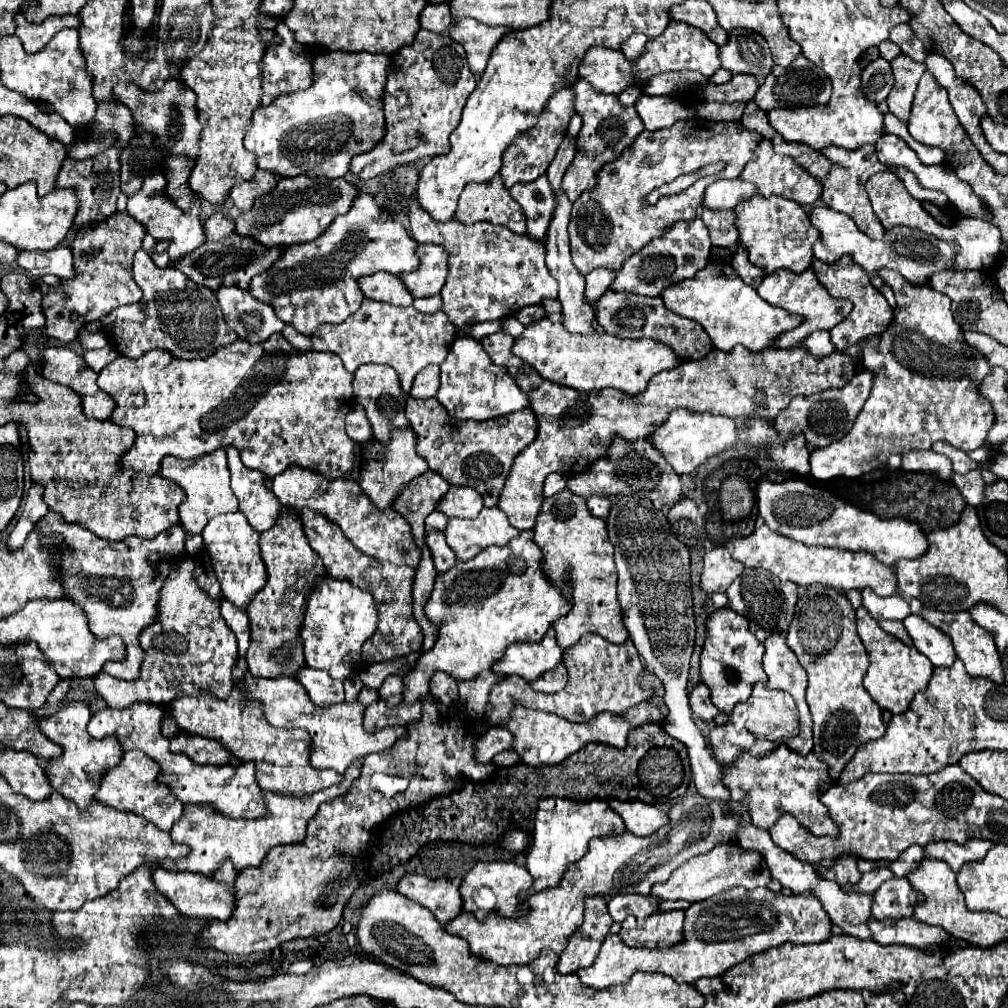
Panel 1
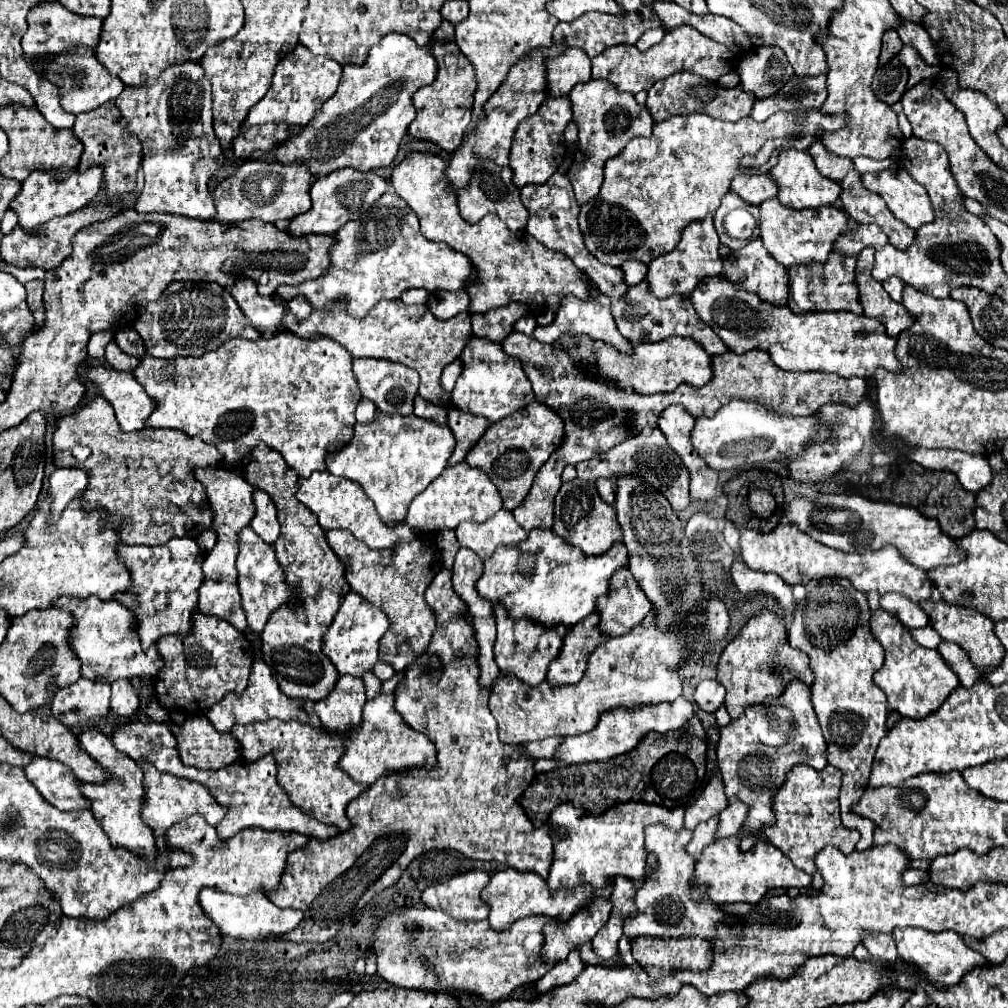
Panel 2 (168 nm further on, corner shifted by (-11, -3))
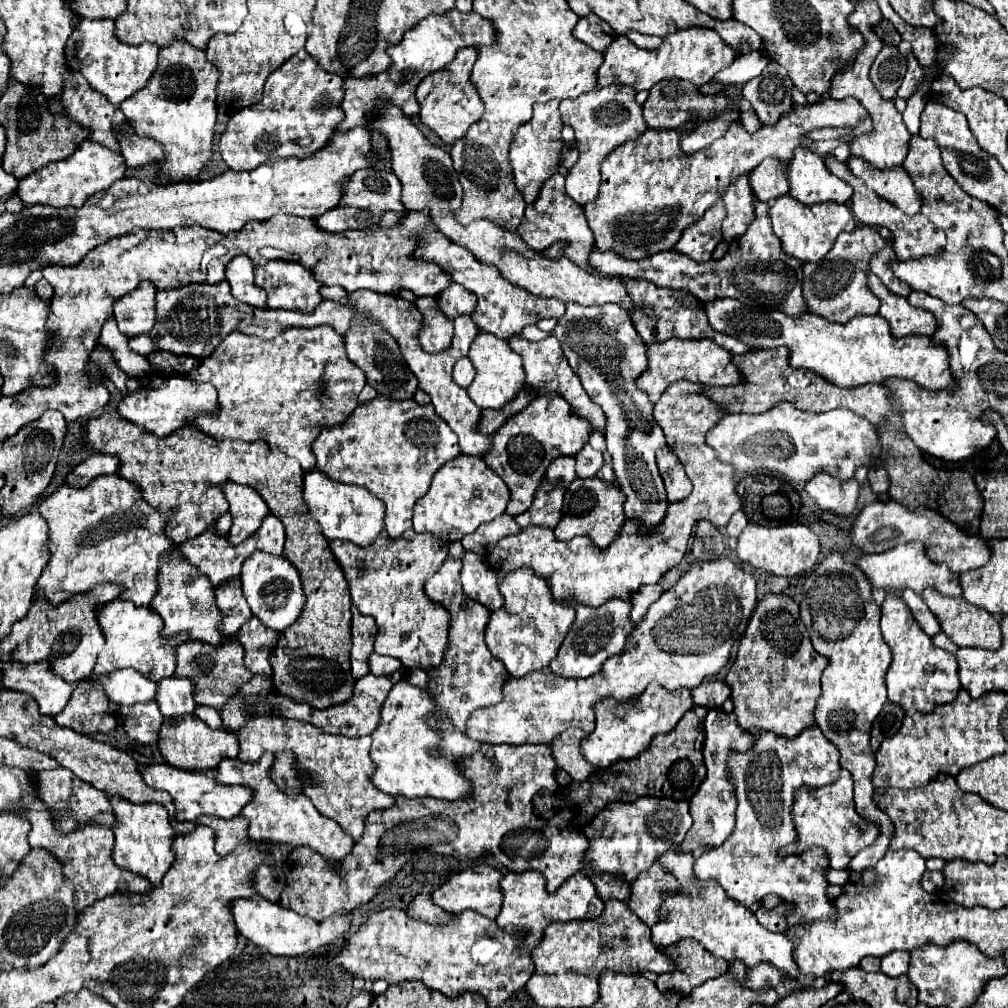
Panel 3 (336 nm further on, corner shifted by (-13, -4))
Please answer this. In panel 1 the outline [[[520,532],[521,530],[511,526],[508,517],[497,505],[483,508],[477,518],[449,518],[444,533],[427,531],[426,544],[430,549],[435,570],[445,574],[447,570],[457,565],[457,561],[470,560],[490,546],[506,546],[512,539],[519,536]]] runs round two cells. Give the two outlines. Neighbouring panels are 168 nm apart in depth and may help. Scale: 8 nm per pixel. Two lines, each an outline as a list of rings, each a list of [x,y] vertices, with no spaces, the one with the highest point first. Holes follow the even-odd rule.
[[[497,505],[483,508],[477,518],[449,518],[444,530],[444,537],[451,550],[454,550],[457,561],[466,561],[490,546],[506,546],[512,539],[519,536],[520,532],[521,530],[511,526],[508,517]]]
[[[427,531],[426,544],[430,549],[433,564],[438,573],[445,574],[447,570],[457,565],[456,554],[446,543],[443,532]]]

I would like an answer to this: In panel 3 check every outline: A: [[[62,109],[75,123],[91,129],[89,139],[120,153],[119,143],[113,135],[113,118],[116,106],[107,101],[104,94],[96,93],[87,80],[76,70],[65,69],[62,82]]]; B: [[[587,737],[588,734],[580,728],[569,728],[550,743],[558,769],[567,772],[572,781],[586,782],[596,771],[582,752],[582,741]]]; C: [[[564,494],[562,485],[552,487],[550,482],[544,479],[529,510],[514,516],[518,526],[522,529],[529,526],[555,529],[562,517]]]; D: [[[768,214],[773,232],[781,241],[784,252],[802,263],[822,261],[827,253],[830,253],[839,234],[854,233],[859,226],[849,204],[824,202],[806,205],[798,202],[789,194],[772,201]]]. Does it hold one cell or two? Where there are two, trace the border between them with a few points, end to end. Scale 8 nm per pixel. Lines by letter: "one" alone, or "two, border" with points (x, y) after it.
A: one
B: one
C: one
D: one

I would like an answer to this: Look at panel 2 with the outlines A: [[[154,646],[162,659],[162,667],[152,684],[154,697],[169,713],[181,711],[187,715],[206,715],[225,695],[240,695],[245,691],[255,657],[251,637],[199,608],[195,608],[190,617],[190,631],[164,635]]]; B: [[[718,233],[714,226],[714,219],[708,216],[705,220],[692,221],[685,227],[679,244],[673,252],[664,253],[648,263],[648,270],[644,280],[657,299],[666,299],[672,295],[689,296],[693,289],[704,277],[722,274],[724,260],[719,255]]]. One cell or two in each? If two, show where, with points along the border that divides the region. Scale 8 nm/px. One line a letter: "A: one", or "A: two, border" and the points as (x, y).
A: one
B: one

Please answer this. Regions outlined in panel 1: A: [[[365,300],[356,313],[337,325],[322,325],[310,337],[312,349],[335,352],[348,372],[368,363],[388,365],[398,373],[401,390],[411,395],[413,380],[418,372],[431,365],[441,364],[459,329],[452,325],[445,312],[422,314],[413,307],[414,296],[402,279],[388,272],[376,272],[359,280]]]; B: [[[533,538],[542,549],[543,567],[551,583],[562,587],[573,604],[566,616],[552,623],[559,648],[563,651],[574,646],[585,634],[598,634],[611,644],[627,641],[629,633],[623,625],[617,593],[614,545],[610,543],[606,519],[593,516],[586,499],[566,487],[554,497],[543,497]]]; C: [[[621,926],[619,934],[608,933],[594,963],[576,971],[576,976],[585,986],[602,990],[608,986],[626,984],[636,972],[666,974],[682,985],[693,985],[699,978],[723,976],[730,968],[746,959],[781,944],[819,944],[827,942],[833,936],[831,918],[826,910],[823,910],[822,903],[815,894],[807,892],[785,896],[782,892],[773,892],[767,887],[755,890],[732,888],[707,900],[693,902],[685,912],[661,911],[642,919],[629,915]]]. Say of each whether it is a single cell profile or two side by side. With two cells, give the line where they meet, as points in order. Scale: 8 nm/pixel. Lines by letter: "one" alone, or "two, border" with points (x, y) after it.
A: two, border (365, 299), (383, 301), (394, 305), (412, 306)
B: one
C: two, border (685, 912), (683, 939), (674, 945), (651, 949), (629, 946), (619, 934)

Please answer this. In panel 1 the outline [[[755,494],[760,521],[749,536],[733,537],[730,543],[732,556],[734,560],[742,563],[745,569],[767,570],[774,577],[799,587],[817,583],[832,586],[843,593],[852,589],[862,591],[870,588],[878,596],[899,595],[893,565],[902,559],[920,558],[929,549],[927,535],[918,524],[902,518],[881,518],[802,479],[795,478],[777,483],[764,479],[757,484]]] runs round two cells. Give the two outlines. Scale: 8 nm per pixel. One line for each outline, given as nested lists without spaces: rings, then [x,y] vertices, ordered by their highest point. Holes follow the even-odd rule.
[[[764,479],[757,484],[755,494],[758,520],[773,532],[804,545],[867,551],[891,567],[902,559],[920,558],[929,549],[927,535],[918,524],[902,518],[881,518],[802,479],[777,483]]]
[[[760,521],[756,523],[755,529],[753,529],[749,536],[733,537],[730,548],[732,548],[731,553],[734,560],[738,560],[738,562],[742,563],[745,569],[767,570],[767,572],[770,572],[774,577],[778,577],[778,579],[783,581],[792,582],[799,587],[817,583],[823,584],[824,586],[832,586],[835,590],[840,590],[840,592],[843,593],[852,589],[862,591],[866,588],[870,588],[875,594],[878,594],[878,596],[888,597],[900,594],[894,568],[878,561],[878,558],[867,551],[857,550],[856,552],[852,552],[851,550],[843,550],[840,548],[804,545],[802,542],[797,542],[797,540],[786,538],[783,534],[773,532],[766,523]]]

